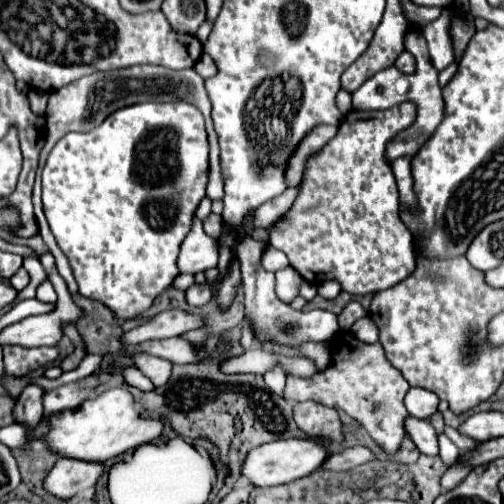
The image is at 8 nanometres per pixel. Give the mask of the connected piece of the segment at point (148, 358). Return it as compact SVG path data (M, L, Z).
M149 353L131 355L131 359L133 359L135 367L153 381L155 387L159 387L159 385L163 385L163 383L169 381L171 367L173 367L169 361L165 361L165 359L161 359L161 357L153 357L153 355L149 355Z

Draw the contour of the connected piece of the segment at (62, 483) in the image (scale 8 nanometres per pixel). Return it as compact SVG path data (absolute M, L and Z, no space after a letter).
M59 457L45 479L45 489L59 499L69 499L75 493L93 487L103 475L103 463L85 463L81 459Z

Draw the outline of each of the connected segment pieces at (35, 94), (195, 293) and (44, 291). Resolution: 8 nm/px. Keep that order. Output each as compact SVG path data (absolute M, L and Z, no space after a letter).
M29 89L27 97L29 97L29 103L31 103L31 111L35 115L45 115L49 93L47 91L37 91L37 89Z
M195 283L193 287L187 289L187 301L191 307L201 307L211 299L211 293L213 293L211 283L201 283L201 285Z
M49 281L41 283L41 287L37 289L37 301L41 301L41 303L55 303L57 301L57 293Z

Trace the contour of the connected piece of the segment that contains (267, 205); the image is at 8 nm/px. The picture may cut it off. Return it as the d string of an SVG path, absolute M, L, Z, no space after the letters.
M295 185L259 206L255 211L254 227L268 228L291 207L298 193L299 185Z

